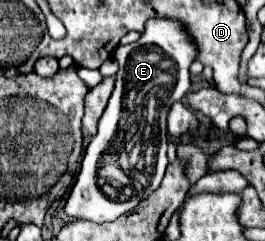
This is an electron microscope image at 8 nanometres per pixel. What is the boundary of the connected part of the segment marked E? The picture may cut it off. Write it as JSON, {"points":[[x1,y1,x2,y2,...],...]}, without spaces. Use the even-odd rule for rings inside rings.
{"points":[[149,19,141,39,119,45,113,59,119,63,113,95,99,121,97,135,87,145,81,171,63,207,65,215,93,223,119,219,161,183,167,167,167,113,191,87,189,65,195,59,195,45,179,21],[105,153,119,155,123,171,99,169]]}

